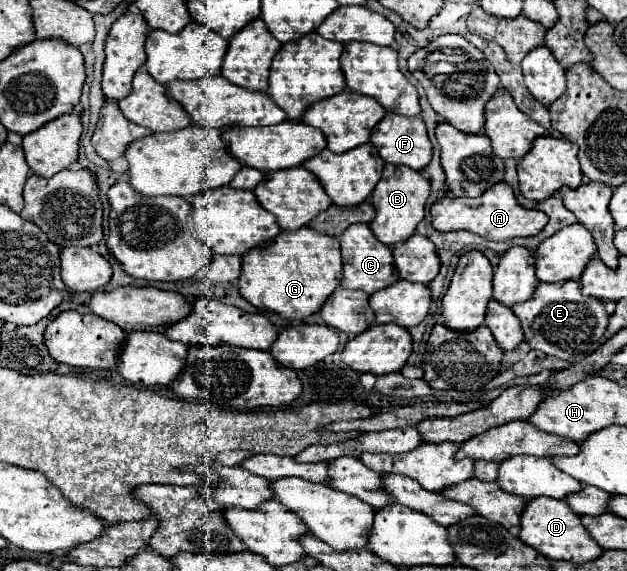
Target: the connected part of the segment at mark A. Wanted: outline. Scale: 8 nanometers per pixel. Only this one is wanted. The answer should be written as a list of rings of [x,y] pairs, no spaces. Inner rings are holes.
[[[496,183],[494,187],[490,187],[484,195],[480,195],[476,199],[444,197],[432,205],[430,213],[432,213],[432,225],[438,231],[444,231],[444,233],[472,231],[490,241],[532,237],[532,235],[538,235],[548,223],[548,215],[544,215],[542,211],[530,211],[530,209],[524,209],[522,205],[518,205],[518,201],[512,193],[512,187],[506,183]]]

